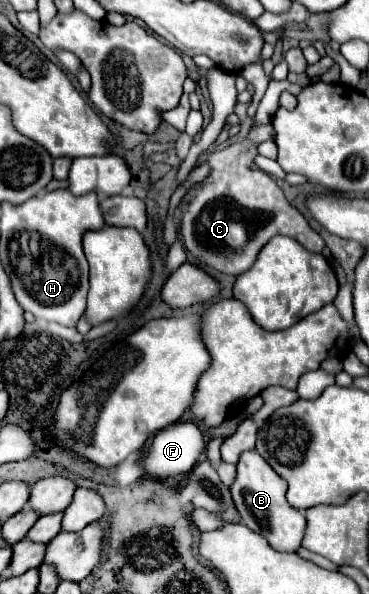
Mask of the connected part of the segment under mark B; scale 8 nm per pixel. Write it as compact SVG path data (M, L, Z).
M244 452L240 456L238 476L230 492L234 498L234 506L248 528L262 534L272 544L272 548L280 552L298 552L306 530L306 516L288 504L284 480L280 480L280 476L272 472L268 462L260 454Z

